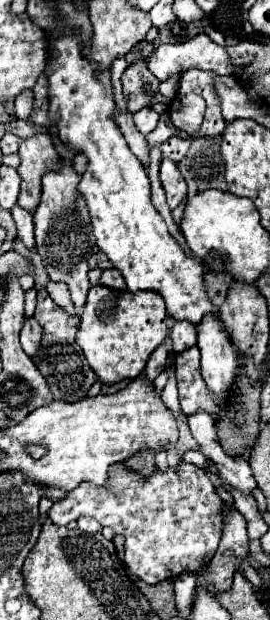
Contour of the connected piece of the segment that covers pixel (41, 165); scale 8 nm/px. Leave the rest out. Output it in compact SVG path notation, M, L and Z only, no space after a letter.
M36 133L30 139L24 139L20 143L18 155L20 155L20 165L16 171L22 177L18 205L26 211L34 211L38 207L42 193L40 179L46 171L60 167L60 157L54 149L52 137L46 133Z

